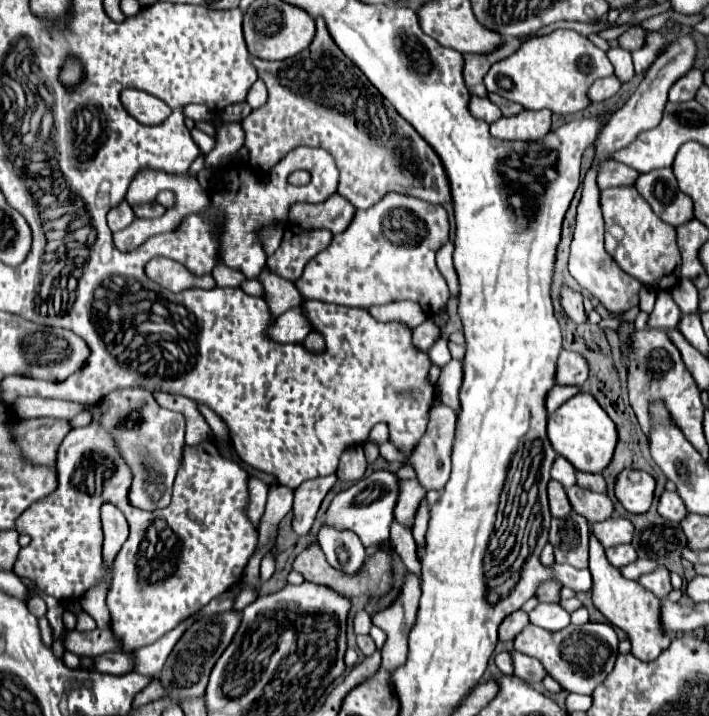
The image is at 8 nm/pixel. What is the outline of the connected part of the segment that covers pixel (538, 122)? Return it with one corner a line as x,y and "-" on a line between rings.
523,109
519,115
501,117
493,121
489,125
489,131
493,137
505,141
537,141
551,131
551,111

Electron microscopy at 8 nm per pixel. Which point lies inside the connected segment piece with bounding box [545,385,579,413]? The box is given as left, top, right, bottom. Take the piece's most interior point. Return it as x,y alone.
557,395

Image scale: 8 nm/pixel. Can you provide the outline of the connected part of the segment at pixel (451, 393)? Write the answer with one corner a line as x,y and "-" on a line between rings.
453,359
449,361
443,371
441,371
441,377
435,385
435,393
437,397
449,405
455,415
459,415
459,389
461,389
461,379
463,379
463,369
461,369
461,361

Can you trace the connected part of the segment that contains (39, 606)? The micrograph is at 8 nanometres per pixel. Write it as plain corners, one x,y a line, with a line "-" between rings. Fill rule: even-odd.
39,596
29,600
27,606
29,611
31,611
31,613
33,613
37,618
41,618
46,615
47,605
45,601

